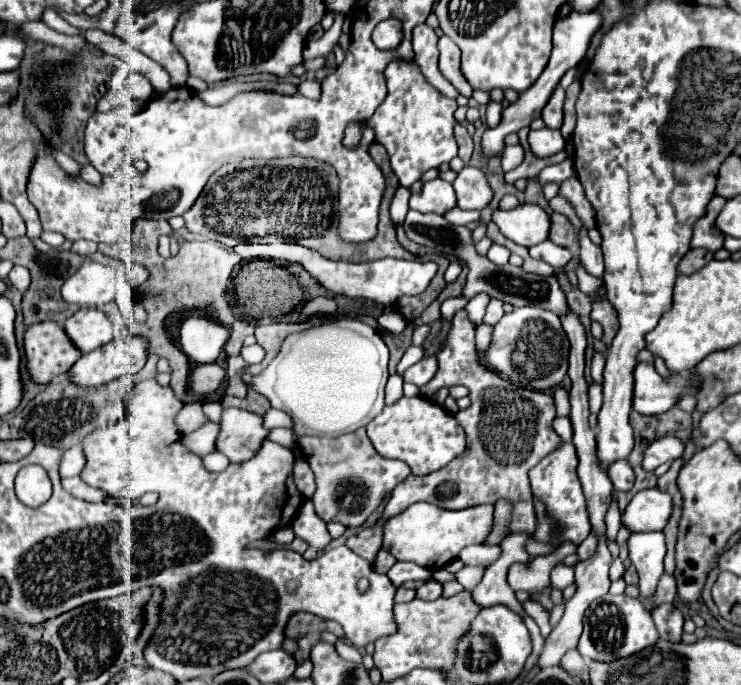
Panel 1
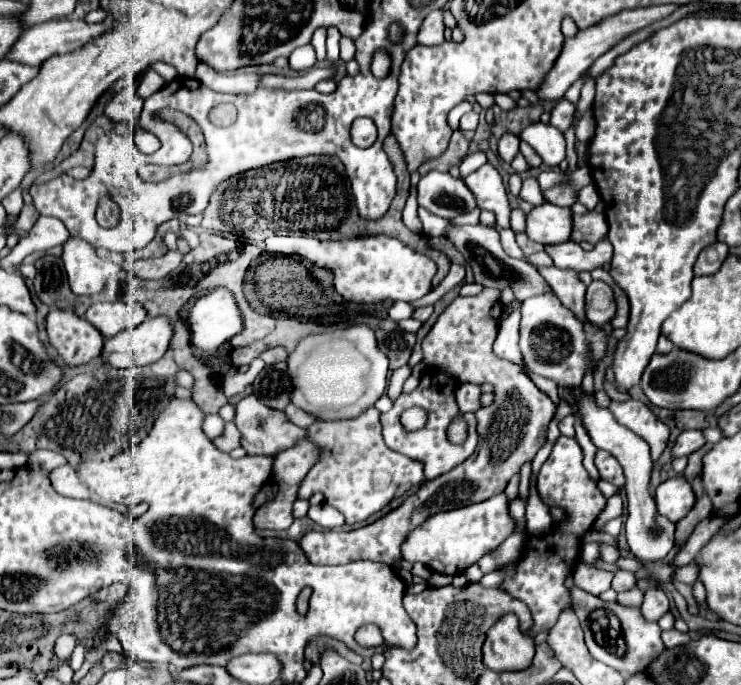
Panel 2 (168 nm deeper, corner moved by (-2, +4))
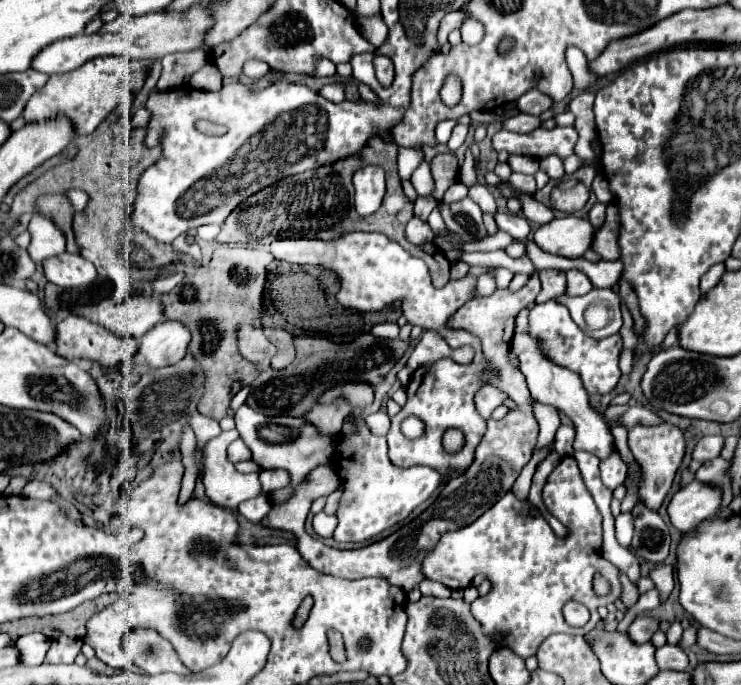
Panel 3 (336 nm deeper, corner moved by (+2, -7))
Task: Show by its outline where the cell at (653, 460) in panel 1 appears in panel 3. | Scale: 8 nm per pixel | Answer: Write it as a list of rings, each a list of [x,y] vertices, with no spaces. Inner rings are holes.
[[[712,435],[712,437],[702,437],[694,451],[692,451],[692,459],[704,463],[704,461],[710,461],[714,457],[720,455],[720,449],[724,445],[724,437],[718,437],[718,435]]]

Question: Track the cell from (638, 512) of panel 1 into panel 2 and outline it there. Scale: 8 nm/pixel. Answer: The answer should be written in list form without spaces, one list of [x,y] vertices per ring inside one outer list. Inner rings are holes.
[[[678,474],[666,482],[662,482],[656,490],[656,506],[662,516],[666,516],[672,522],[678,522],[690,512],[690,508],[696,504],[694,490],[690,482]]]

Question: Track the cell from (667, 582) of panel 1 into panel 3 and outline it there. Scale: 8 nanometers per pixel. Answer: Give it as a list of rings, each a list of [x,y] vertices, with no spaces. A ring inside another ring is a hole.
[[[648,615],[636,617],[628,629],[628,635],[634,643],[646,643],[658,631],[658,625],[660,625],[660,619],[656,617],[648,617]]]

